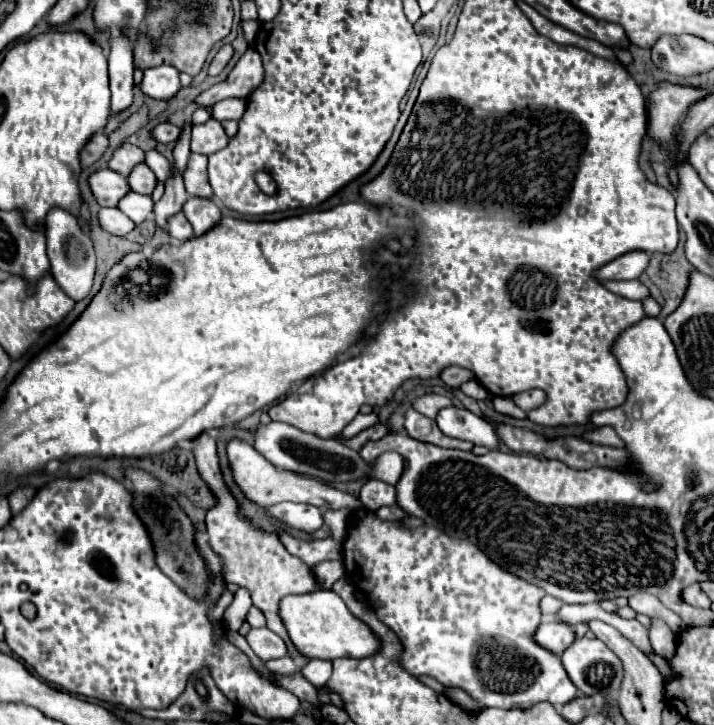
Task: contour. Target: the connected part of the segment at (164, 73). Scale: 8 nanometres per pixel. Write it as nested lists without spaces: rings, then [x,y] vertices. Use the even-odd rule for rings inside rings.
[[[157,66],[143,72],[141,92],[155,100],[171,100],[181,88],[179,70],[173,66]]]

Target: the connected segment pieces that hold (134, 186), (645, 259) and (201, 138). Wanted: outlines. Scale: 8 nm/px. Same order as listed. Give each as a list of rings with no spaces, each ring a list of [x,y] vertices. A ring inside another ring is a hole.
[[[139,164],[137,168],[133,168],[133,172],[129,174],[129,186],[133,192],[137,194],[153,194],[155,190],[155,184],[157,184],[157,178],[153,176],[151,168],[147,168],[147,164]]]
[[[629,252],[625,256],[619,256],[617,260],[605,264],[597,272],[593,272],[593,278],[597,282],[607,282],[607,280],[635,280],[639,278],[649,264],[649,256],[643,252]]]
[[[209,120],[201,126],[193,126],[193,136],[191,136],[191,152],[197,154],[213,154],[221,148],[227,146],[227,134],[223,132],[223,126],[217,120]]]

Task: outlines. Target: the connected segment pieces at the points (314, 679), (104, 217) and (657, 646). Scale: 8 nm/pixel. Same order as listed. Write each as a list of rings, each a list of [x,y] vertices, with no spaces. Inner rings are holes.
[[[309,660],[309,664],[305,664],[301,668],[301,674],[311,684],[315,684],[317,688],[321,688],[329,680],[329,676],[331,676],[331,662],[325,662],[325,660]]]
[[[101,208],[99,222],[107,232],[115,236],[125,236],[135,228],[135,222],[131,222],[119,208]]]
[[[651,618],[649,642],[651,642],[655,654],[659,654],[663,658],[673,656],[673,650],[675,650],[675,634],[673,634],[673,630],[661,618]]]

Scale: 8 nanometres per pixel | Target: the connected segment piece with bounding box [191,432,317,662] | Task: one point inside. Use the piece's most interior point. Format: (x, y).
(251, 558)

